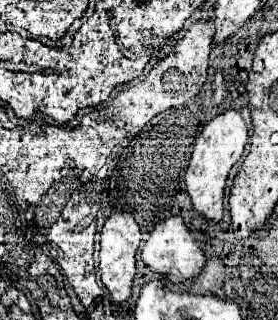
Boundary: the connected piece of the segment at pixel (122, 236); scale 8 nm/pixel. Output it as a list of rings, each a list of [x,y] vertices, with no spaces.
[[[114,208],[100,232],[100,274],[102,282],[112,294],[114,302],[124,302],[130,296],[132,280],[136,276],[136,250],[140,244],[140,226],[130,212]]]

